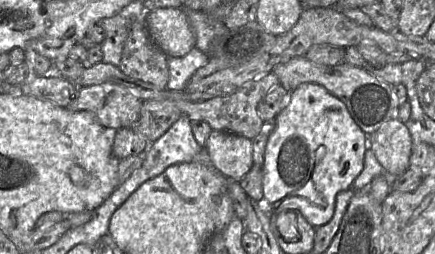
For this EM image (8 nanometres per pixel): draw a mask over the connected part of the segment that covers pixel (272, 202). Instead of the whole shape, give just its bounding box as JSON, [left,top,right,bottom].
[263,83,369,228]

